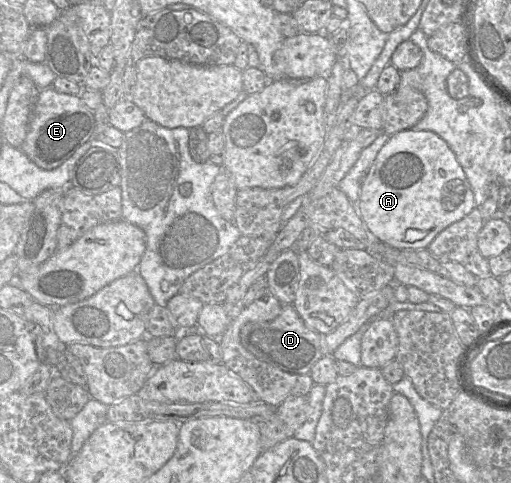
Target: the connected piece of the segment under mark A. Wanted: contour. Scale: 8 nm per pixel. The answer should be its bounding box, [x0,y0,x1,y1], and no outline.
[356,129,475,249]

